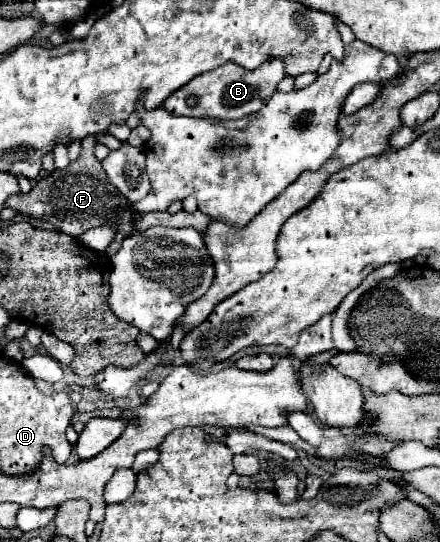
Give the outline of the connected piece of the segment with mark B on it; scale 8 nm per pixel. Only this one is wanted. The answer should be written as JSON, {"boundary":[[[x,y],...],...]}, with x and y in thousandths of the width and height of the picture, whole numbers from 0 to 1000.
{"boundary":[[[607,109],[593,124],[561,131],[543,120],[502,120],[498,127],[457,135],[443,149],[430,149],[416,164],[402,164],[398,175],[380,179],[370,197],[389,212],[420,216],[480,216],[480,220],[548,220],[580,208],[593,197],[593,186],[616,179],[630,168],[630,153],[648,142],[648,116],[634,109]]]}

